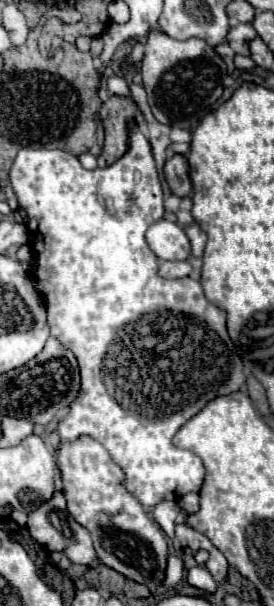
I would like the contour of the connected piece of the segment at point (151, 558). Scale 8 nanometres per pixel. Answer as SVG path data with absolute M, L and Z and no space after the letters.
M83 437L77 443L59 445L59 467L63 473L63 495L67 499L67 511L71 513L71 517L77 523L81 523L85 529L89 529L101 563L105 563L107 567L115 569L117 573L125 575L131 581L147 585L149 589L159 587L165 579L165 567L167 567L165 535L159 529L159 525L147 517L147 513L139 505L137 497L133 493L127 493L127 489L123 489L123 471L111 461L109 453L93 439Z

